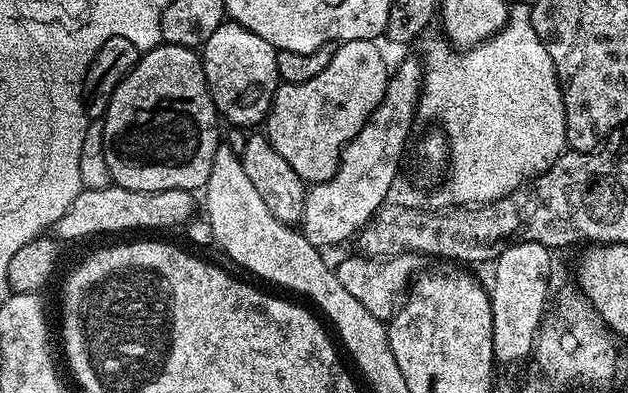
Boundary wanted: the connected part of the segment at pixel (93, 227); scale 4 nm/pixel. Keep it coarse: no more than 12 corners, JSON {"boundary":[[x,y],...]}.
{"boundary":[[87,188],[57,239],[174,228],[195,215],[193,191]]}

